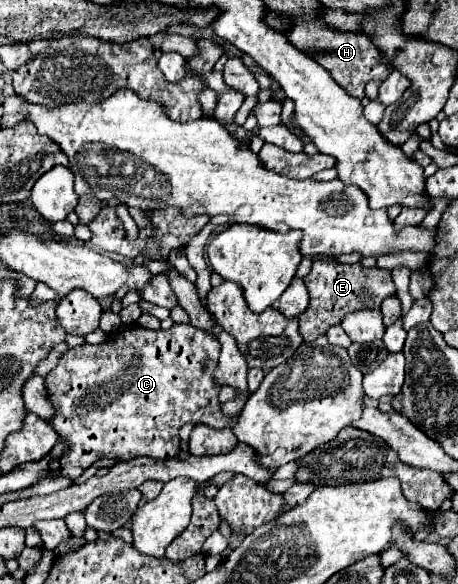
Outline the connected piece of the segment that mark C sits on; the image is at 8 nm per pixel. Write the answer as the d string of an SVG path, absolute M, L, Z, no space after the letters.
M134 324L124 334L114 334L98 346L84 344L62 354L58 366L46 376L48 394L56 406L54 430L70 444L60 458L62 474L70 480L76 480L86 468L102 458L116 462L128 462L140 456L162 462L176 458L180 452L178 430L188 422L202 422L210 428L232 428L234 422L238 422L238 414L234 418L222 418L222 404L218 400L222 386L214 382L218 356L220 346L214 334L206 334L190 324L174 324L170 330L158 332Z

